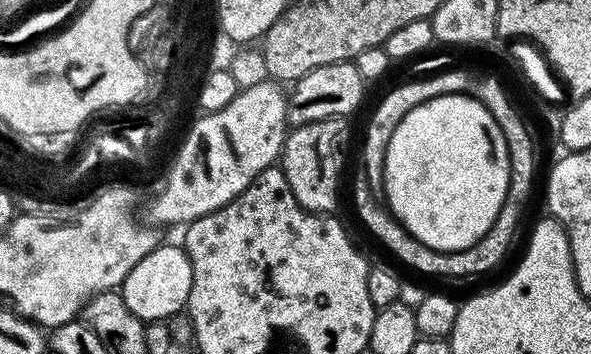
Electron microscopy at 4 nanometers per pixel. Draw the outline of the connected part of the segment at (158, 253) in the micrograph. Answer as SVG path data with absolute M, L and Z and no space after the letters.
M161 244L150 252L150 256L142 256L134 268L126 276L122 293L126 300L126 308L134 312L143 322L162 322L171 319L171 314L176 314L185 309L190 296L190 284L192 283L192 269L188 254L183 245L167 246Z

